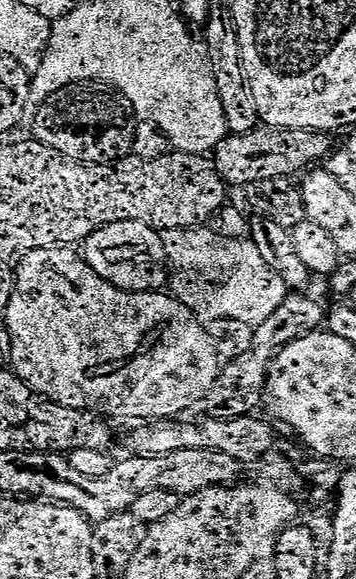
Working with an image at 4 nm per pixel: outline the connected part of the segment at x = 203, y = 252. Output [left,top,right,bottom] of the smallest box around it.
[159,233,286,326]

